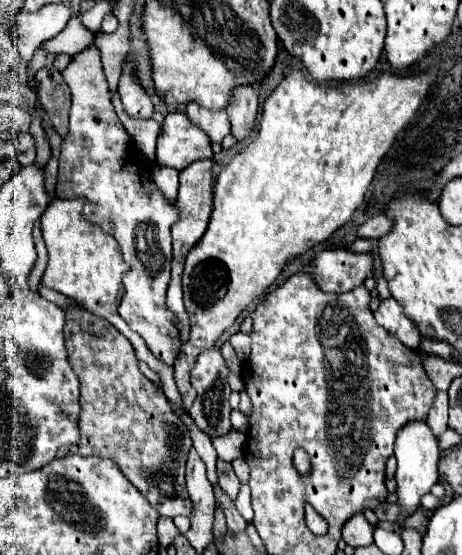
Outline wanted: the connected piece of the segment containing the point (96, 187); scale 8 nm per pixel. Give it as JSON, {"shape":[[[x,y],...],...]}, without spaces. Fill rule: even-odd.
{"shape":[[[92,42],[82,52],[72,56],[72,62],[66,66],[62,76],[72,94],[72,108],[70,108],[70,130],[62,142],[62,152],[60,152],[60,168],[58,168],[60,194],[64,194],[64,198],[84,196],[88,200],[88,204],[84,206],[84,216],[88,220],[100,224],[102,228],[110,228],[110,224],[114,224],[114,228],[110,228],[110,234],[116,238],[122,258],[126,260],[126,264],[130,264],[130,272],[124,276],[126,294],[120,302],[118,312],[128,322],[128,326],[144,338],[152,354],[164,360],[168,366],[172,366],[176,360],[176,350],[172,350],[172,342],[176,342],[176,326],[172,326],[172,316],[168,314],[166,308],[166,288],[170,282],[170,262],[172,262],[170,228],[176,222],[178,214],[174,210],[174,204],[164,202],[164,198],[160,198],[160,190],[152,186],[152,178],[148,174],[150,162],[146,162],[146,158],[130,142],[130,136],[124,132],[112,108],[98,46]]]}

